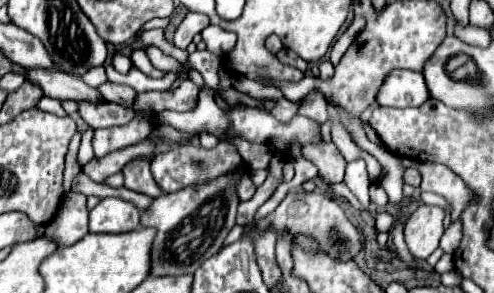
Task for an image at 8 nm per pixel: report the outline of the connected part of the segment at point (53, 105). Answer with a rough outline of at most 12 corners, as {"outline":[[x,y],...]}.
{"outline":[[43,96],[37,104],[55,116],[65,116],[59,100]]}

